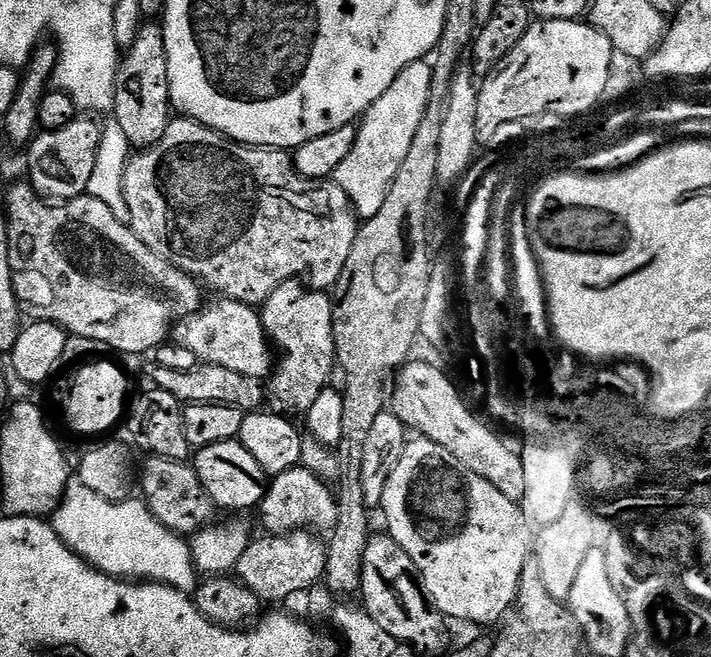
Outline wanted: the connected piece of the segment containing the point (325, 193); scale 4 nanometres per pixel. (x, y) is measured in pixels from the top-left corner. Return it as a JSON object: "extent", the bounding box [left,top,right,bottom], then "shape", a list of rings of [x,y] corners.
{"extent":[126,118,358,306],"shape":[[[172,118],[168,124],[165,136],[161,138],[155,147],[148,151],[140,150],[129,159],[128,174],[126,177],[126,191],[128,194],[127,219],[130,227],[154,254],[166,258],[174,266],[178,266],[189,276],[199,280],[201,285],[213,288],[216,292],[221,292],[221,297],[237,300],[240,304],[250,304],[253,306],[263,305],[266,300],[274,294],[278,286],[282,286],[287,280],[296,280],[300,276],[308,275],[307,283],[316,290],[332,290],[336,283],[341,283],[344,275],[344,267],[350,258],[350,252],[354,250],[354,242],[358,231],[358,217],[352,203],[348,201],[348,196],[335,184],[335,182],[324,182],[319,186],[312,186],[309,192],[299,192],[296,188],[279,188],[276,184],[263,184],[260,176],[252,172],[252,168],[264,168],[268,164],[269,153],[263,148],[253,148],[243,144],[235,143],[223,136],[219,132],[213,132],[204,124],[199,124],[196,120],[187,118]]]}

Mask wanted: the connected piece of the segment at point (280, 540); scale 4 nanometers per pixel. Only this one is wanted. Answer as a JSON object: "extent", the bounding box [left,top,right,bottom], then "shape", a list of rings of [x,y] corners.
{"extent":[234,530,328,602],"shape":[[[301,530],[287,534],[268,534],[265,540],[253,539],[234,571],[235,579],[245,584],[261,601],[276,600],[282,602],[290,594],[304,592],[307,588],[321,583],[326,570],[328,557],[327,543],[319,540],[312,530]]]}

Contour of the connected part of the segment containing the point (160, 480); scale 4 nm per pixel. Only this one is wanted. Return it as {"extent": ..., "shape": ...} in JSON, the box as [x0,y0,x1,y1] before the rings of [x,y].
{"extent":[138,456,214,538],"shape":[[[161,456],[145,459],[138,472],[138,488],[142,493],[145,506],[152,511],[154,518],[162,522],[171,532],[191,538],[196,532],[213,523],[214,505],[206,486],[198,478],[195,467],[182,460],[170,460]]]}

